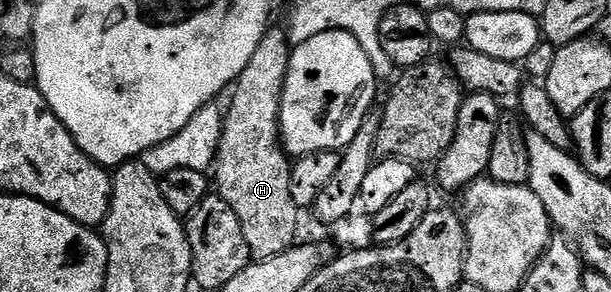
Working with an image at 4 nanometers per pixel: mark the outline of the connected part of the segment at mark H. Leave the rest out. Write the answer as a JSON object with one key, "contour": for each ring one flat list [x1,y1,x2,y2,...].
{"contour":[[276,27,269,28,262,43,258,43,258,51,250,55,246,71,231,86,232,102,224,113,224,130,214,162,215,192,238,215,242,235,246,235,246,247,250,247,258,261,270,259,270,255,282,255,282,251,291,249,298,241,298,210,290,196,292,167,280,139,280,100,291,58,287,36]]}

